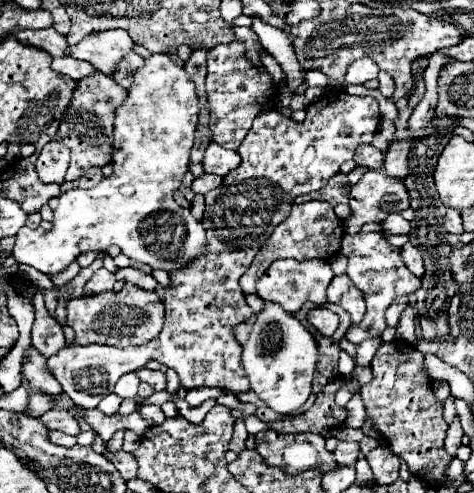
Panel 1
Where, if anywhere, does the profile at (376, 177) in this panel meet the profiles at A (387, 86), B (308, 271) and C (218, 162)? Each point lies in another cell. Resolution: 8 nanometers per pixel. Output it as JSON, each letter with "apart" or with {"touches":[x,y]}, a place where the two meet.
{"A":"apart","B":"apart","C":"apart"}

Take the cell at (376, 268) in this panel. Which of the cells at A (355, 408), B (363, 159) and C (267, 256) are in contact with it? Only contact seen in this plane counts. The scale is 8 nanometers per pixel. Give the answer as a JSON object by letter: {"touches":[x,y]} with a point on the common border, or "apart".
{"A":"apart","B":"apart","C":{"touches":[340,242]}}

